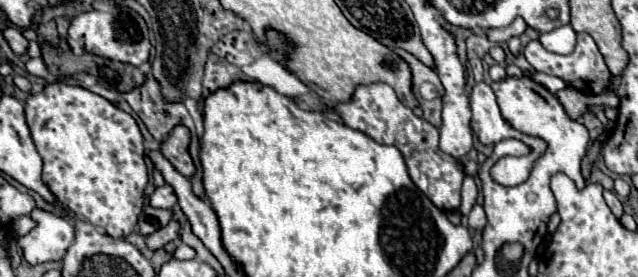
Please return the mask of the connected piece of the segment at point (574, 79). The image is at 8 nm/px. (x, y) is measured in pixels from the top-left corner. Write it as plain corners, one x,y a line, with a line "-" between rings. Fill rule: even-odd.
584,32
578,34
576,48
574,48
574,52
568,54
568,56
552,54
552,52
548,52
540,42
530,42
530,44
524,48
524,56
526,56
526,60
532,64
534,70
546,72
546,74
550,74
550,76
558,76
558,78
562,78
568,86
572,86
572,88
576,88
576,90
580,90
580,92
590,92
588,86
610,86
612,74
610,74
604,58
602,58
602,54
600,54
600,50
598,50
598,46
596,46
596,42
592,40
590,34
584,34

